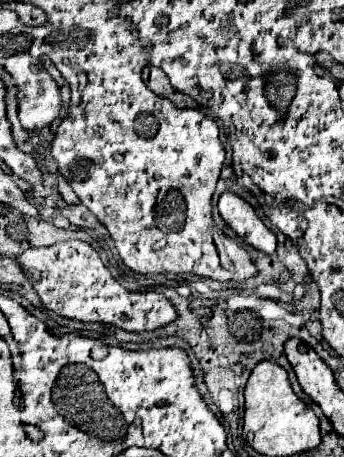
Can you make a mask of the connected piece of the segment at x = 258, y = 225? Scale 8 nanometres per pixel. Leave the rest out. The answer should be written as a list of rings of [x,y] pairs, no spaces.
[[[227,191],[219,197],[217,207],[223,221],[237,233],[239,239],[267,255],[275,253],[277,237],[263,225],[263,221],[247,201]]]

